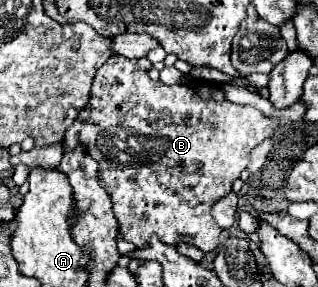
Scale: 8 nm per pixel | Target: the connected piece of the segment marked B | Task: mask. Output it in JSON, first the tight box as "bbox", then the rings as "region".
{"bbox":[64,56,278,252],"region":[[[112,56],[108,58],[108,62],[96,72],[94,82],[92,82],[92,100],[88,102],[88,108],[84,108],[84,112],[80,112],[80,116],[76,118],[76,122],[68,128],[64,142],[68,148],[84,148],[88,152],[90,148],[90,156],[98,162],[98,180],[100,184],[106,188],[108,196],[112,198],[114,204],[114,216],[120,224],[120,234],[124,240],[132,242],[136,248],[148,248],[148,240],[152,236],[156,236],[160,242],[164,244],[180,244],[180,242],[188,242],[198,246],[202,252],[210,252],[220,244],[220,232],[222,228],[216,224],[216,220],[210,214],[212,204],[222,198],[228,190],[232,190],[232,182],[240,176],[240,172],[248,166],[250,162],[250,152],[264,142],[268,136],[272,136],[278,128],[278,120],[262,114],[258,108],[254,106],[242,106],[242,104],[234,104],[226,100],[224,90],[218,84],[212,82],[204,82],[204,80],[188,80],[186,84],[174,84],[174,86],[164,86],[162,82],[154,82],[146,70],[140,70],[136,66],[136,60],[124,58],[124,56]]]}

